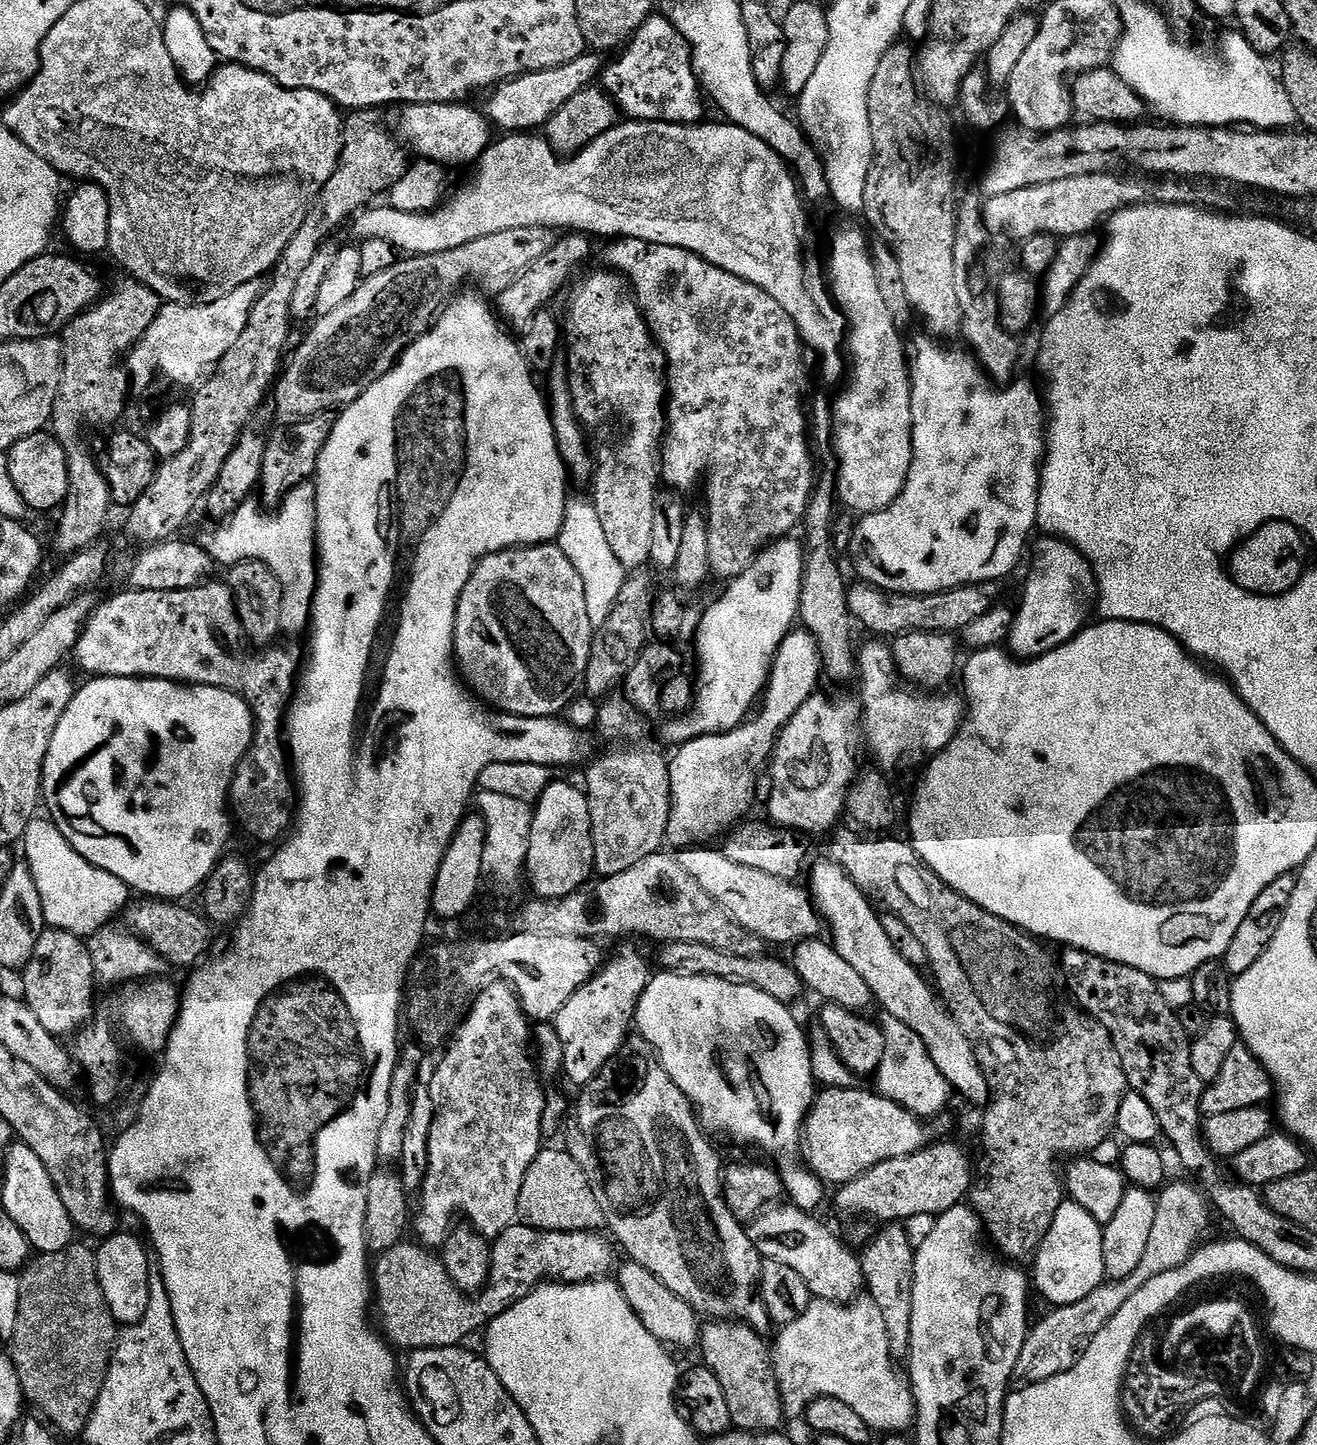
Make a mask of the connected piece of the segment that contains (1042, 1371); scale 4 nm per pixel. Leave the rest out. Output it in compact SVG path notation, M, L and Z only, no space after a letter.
M1165 1183L1156 1196L1156 1217L1154 1230L1150 1230L1150 1242L1146 1242L1146 1254L1142 1254L1142 1262L1138 1262L1134 1272L1121 1280L1108 1280L1100 1284L1098 1290L1086 1294L1080 1302L1062 1304L1051 1309L1045 1320L1031 1325L1026 1342L1022 1346L1022 1354L1018 1354L1018 1362L1012 1371L1012 1379L1017 1385L1041 1384L1058 1374L1068 1372L1079 1361L1080 1355L1090 1346L1090 1342L1158 1274L1166 1274L1166 1270L1174 1270L1191 1258L1198 1245L1208 1232L1208 1212L1210 1201L1195 1183Z

